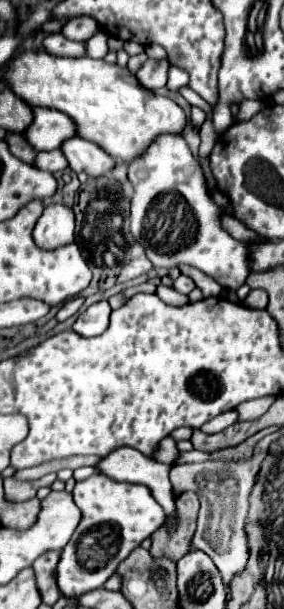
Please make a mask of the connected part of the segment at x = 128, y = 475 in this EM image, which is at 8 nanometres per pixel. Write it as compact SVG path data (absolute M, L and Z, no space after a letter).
M120 447L102 457L96 469L114 481L146 485L154 493L154 499L164 507L166 515L174 515L174 491L168 481L168 465L148 459L132 447Z

